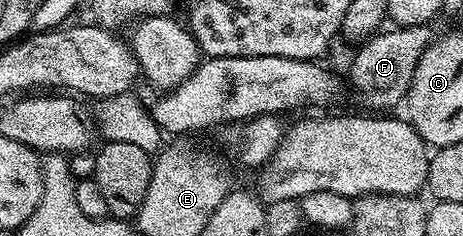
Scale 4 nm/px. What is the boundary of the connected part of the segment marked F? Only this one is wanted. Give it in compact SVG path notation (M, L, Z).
M395 26L394 31L379 30L357 48L354 60L350 63L350 83L363 103L363 108L374 113L382 113L385 107L394 107L405 100L408 89L412 85L412 73L416 73L416 65L420 65L420 57L424 49L432 41L431 28Z

